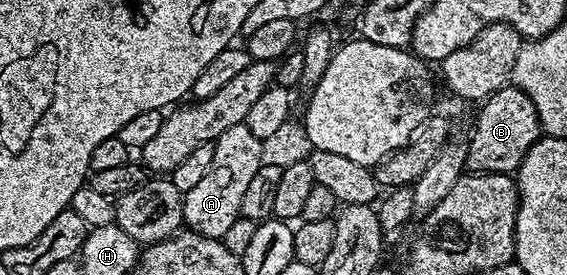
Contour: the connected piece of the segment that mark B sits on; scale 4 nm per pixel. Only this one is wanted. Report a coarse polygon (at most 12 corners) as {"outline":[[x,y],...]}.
{"outline":[[505,85],[482,100],[467,171],[518,172],[541,128]]}

